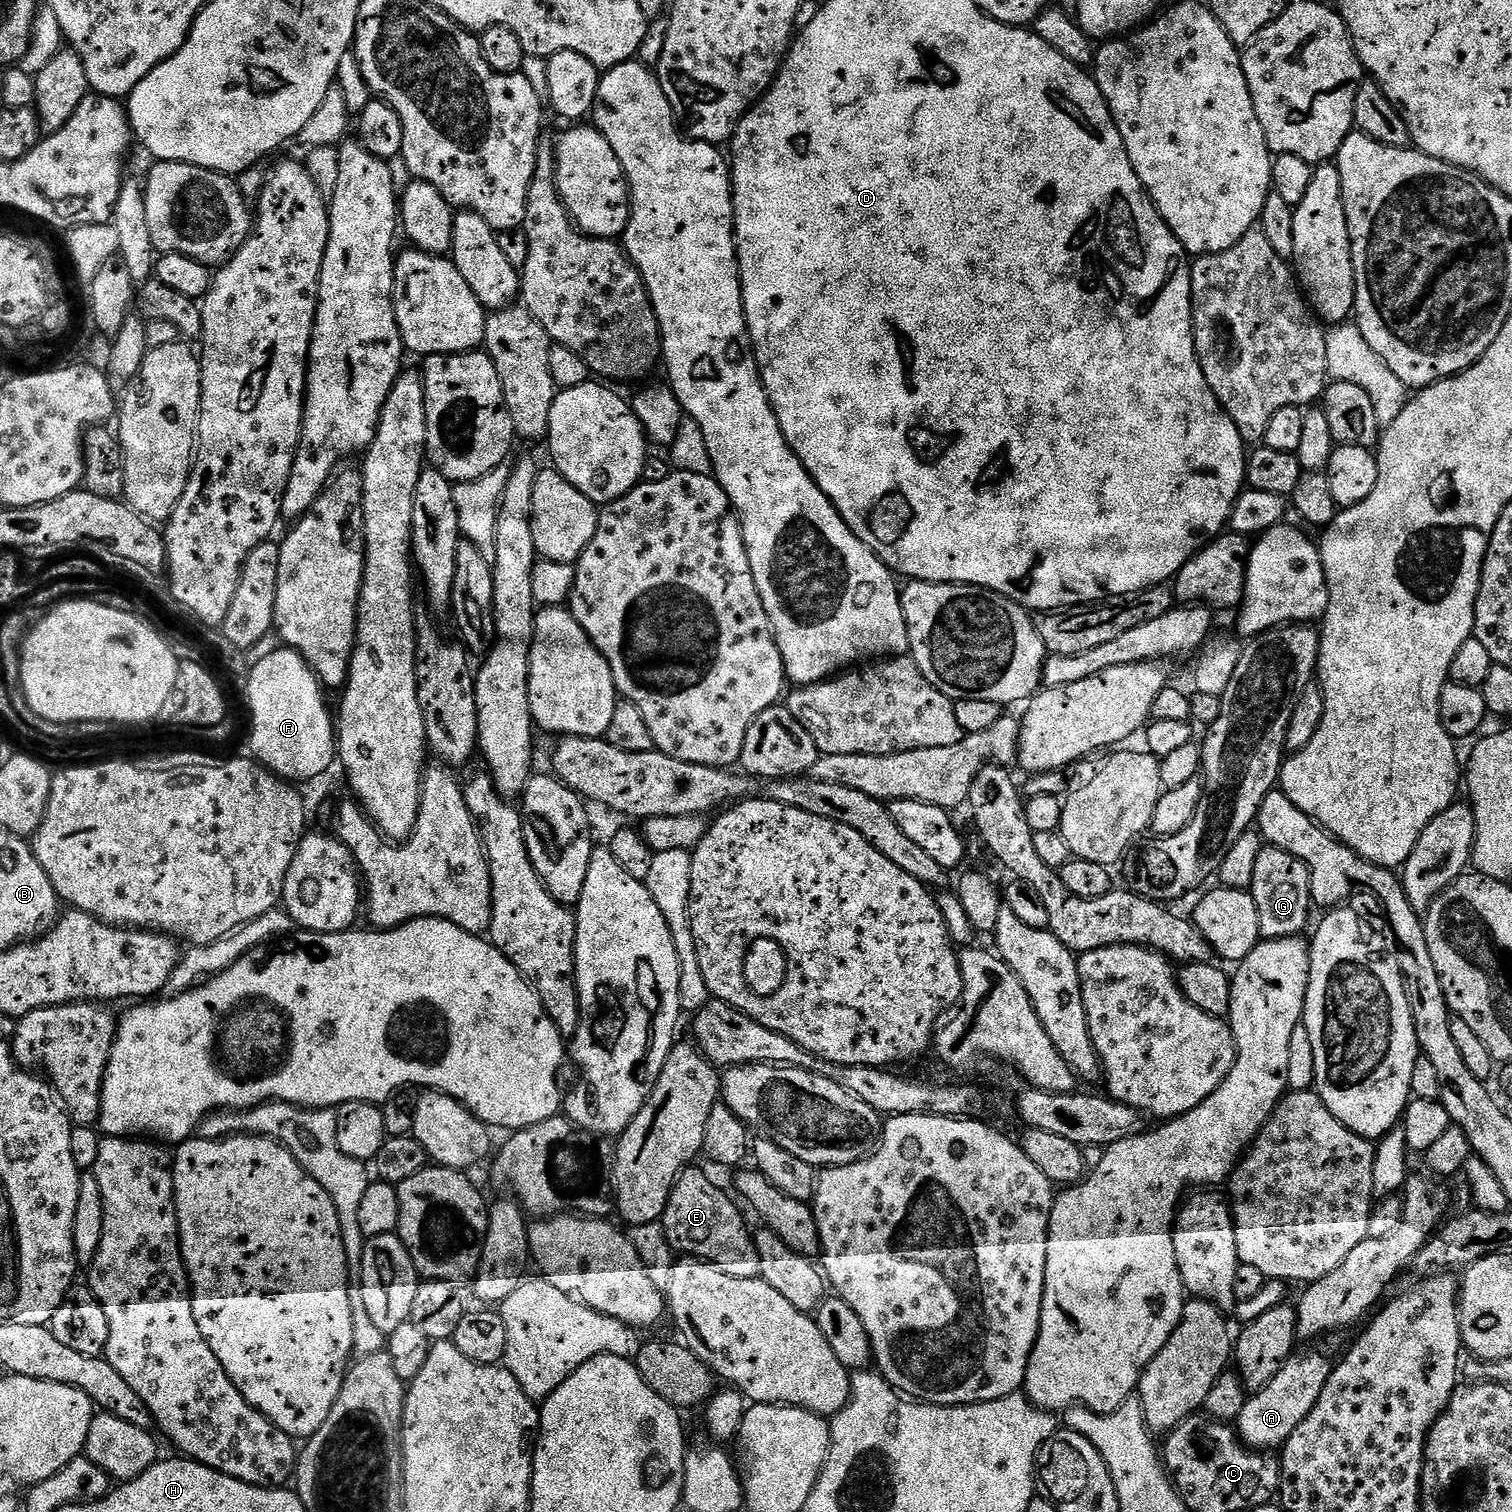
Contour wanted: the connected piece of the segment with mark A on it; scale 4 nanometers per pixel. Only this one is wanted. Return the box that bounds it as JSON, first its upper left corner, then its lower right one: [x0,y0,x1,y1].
[1234,1352,1334,1450]

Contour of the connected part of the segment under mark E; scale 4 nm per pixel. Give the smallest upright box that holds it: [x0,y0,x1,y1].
[662,1166,762,1279]

